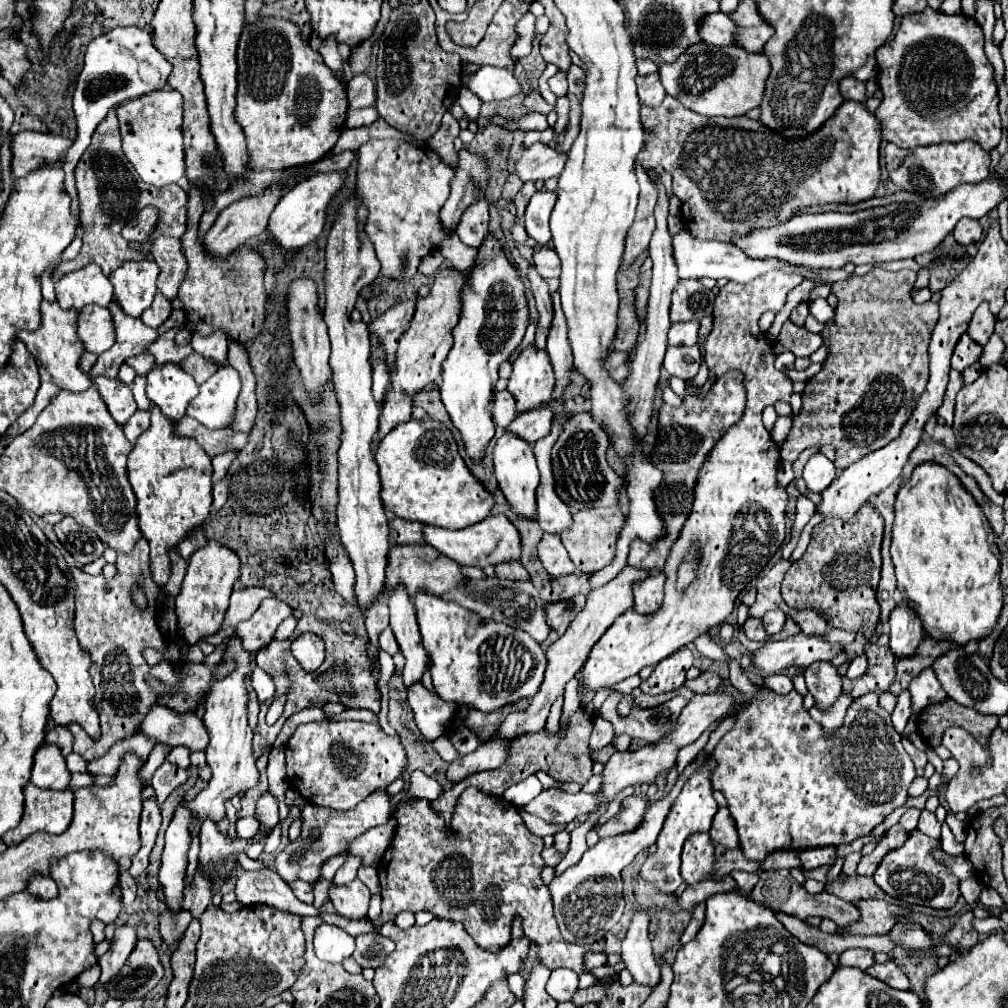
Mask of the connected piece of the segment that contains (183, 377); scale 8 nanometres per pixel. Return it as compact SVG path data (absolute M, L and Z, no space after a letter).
M166 363L148 375L146 395L168 419L178 421L184 417L188 403L198 395L198 383L178 363Z

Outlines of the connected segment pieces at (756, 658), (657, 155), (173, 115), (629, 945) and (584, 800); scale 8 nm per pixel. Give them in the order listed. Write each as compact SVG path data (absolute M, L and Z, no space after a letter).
M798 633L794 637L772 641L752 653L752 663L766 673L778 673L786 667L808 667L812 661L830 661L842 653L844 645L832 645L826 635Z
M666 97L664 103L656 109L648 109L642 107L642 125L646 131L654 131L656 137L652 141L648 141L648 137L644 139L644 149L638 154L638 163L643 168L650 167L655 169L657 165L662 165L672 177L674 177L674 195L682 199L682 217L684 217L684 225L686 229L692 233L694 239L724 239L730 241L734 235L746 237L754 227L770 227L770 225L780 225L786 223L788 217L796 215L796 209L800 207L822 207L822 205L830 205L830 203L862 203L874 197L876 187L878 187L878 179L880 179L880 163L878 163L878 149L880 149L880 125L876 121L876 117L872 113L866 111L866 107L862 103L856 101L844 101L834 117L830 117L820 129L816 129L814 133L802 137L802 139L786 139L782 133L766 127L760 121L752 121L746 115L742 117L704 117L700 113L694 113L690 109L686 109L678 99L674 97Z
M160 89L144 97L126 101L116 109L122 149L126 159L138 171L142 181L156 187L178 183L186 175L184 149L182 149L182 97L174 89Z
M636 911L632 925L622 941L622 961L636 983L654 989L660 983L660 967L656 963L648 925L650 917L644 911Z
M544 789L540 795L536 795L524 809L552 825L568 825L572 819L578 819L582 815L588 815L596 809L594 795L588 795L584 791L570 795L562 789Z

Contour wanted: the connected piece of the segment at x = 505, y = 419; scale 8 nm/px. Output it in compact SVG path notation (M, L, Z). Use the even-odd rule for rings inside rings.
M500 391L494 395L492 417L502 429L506 429L516 419L516 399L510 391Z

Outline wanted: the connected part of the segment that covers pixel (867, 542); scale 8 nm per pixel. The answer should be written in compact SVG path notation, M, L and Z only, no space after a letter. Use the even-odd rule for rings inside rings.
M868 503L864 509L860 509L856 521L822 521L816 525L816 533L812 535L812 541L806 549L806 553L788 569L784 583L782 583L782 597L784 601L794 609L814 607L822 611L828 617L828 623L844 629L844 631L858 631L864 625L864 635L868 641L878 641L872 637L876 621L880 617L880 607L876 603L876 585L880 581L880 543L882 543L882 531L884 531L884 519L878 515L878 511Z

